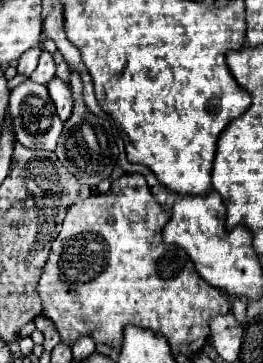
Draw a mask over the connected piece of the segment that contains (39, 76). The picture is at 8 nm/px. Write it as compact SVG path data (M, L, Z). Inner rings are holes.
M42 52L40 56L40 62L38 62L38 68L32 72L30 80L32 82L38 82L38 84L48 84L56 74L56 64L54 64L54 58L50 52Z

